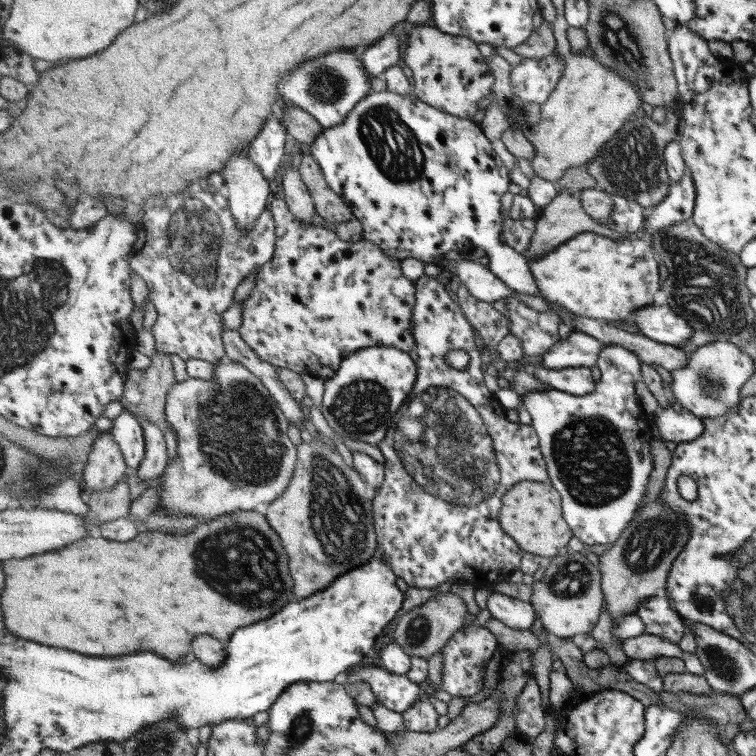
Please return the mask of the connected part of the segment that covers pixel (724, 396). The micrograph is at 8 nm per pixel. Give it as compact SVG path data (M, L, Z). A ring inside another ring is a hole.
M713 320L710 327L712 335L717 337L718 340L695 349L691 354L689 367L671 374L670 396L675 401L679 401L683 407L691 409L699 418L718 417L723 413L727 413L727 411L737 410L737 407L739 407L735 406L739 402L737 392L743 386L743 382L755 370L753 360L745 352L741 352L739 348L729 344L730 338L727 335L718 334L718 325L713 323ZM727 408L731 408L731 410L727 410Z

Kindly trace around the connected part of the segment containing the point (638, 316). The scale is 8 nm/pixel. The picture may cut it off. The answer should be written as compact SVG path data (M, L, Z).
M649 305L635 310L627 321L631 329L660 343L685 346L691 336L691 324L669 305Z

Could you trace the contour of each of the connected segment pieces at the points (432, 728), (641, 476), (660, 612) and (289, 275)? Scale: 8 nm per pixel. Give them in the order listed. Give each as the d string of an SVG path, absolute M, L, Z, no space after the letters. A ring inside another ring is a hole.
M429 679L419 684L425 691L420 700L403 713L405 725L411 731L432 733L438 730L437 720L439 720L439 714L433 706L433 689Z
M613 343L604 346L596 365L602 373L593 392L595 398L579 395L575 400L553 388L531 391L522 398L539 435L552 485L561 494L564 517L584 545L614 544L627 537L654 469L649 426L641 430L635 422L645 414L637 400L637 382L643 380L644 364L627 347ZM613 408L619 410L617 416Z
M662 594L653 596L639 604L637 615L643 618L647 625L645 633L657 635L678 645L686 633L686 623L679 612L671 607L667 597Z
M275 197L269 203L269 210L273 214L276 231L276 250L274 258L267 265L259 268L257 273L255 287L249 298L243 305L243 325L238 329L241 336L247 340L254 352L262 360L269 362L276 368L280 367L297 373L307 373L323 380L333 378L342 366L343 360L358 350L369 347L394 346L399 350L409 352L411 348L417 347L417 340L413 335L415 329L415 302L416 302L416 281L409 280L403 276L401 270L401 260L391 259L379 246L373 245L370 241L361 239L358 242L343 242L335 232L323 228L324 226L315 226L314 224L302 224L295 219L295 214L289 210L287 202L283 197Z

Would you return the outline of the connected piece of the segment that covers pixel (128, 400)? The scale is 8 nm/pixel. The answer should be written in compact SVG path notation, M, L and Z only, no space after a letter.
M155 351L153 365L141 372L126 376L126 386L119 400L126 410L139 418L147 418L165 430L169 426L166 417L168 394L177 383L173 364L165 352Z

